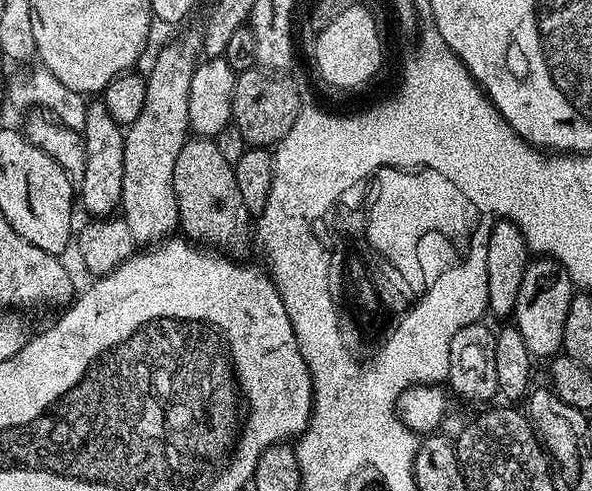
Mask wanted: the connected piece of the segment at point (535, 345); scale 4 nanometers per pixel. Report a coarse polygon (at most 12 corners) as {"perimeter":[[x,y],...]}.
{"perimeter":[[555,259],[528,263],[511,318],[527,352],[561,350],[573,281]]}

